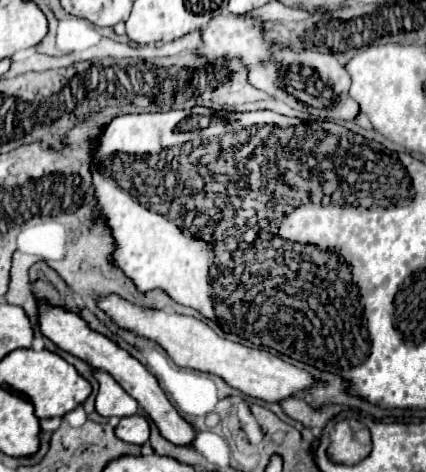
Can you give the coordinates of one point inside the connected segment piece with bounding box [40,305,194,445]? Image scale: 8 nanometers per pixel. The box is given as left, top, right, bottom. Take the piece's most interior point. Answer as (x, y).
(69, 331)

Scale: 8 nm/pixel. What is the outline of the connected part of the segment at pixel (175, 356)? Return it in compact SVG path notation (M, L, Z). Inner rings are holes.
M114 293L106 295L106 297L98 297L98 307L114 321L116 327L132 331L144 339L158 343L172 357L172 361L176 365L188 367L194 371L212 373L212 375L224 379L230 387L234 387L250 397L278 403L280 399L288 399L314 383L310 373L282 361L278 355L272 355L258 347L248 347L248 345L224 339L224 337L216 335L200 319L178 315L178 313L166 313L162 309L154 311L148 307L138 307Z

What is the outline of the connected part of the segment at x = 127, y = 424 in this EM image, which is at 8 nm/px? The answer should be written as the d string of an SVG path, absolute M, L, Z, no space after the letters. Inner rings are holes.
M130 415L130 417L122 417L118 427L116 427L116 435L126 441L126 443L136 443L142 445L148 441L150 437L150 423L146 417L142 415Z

